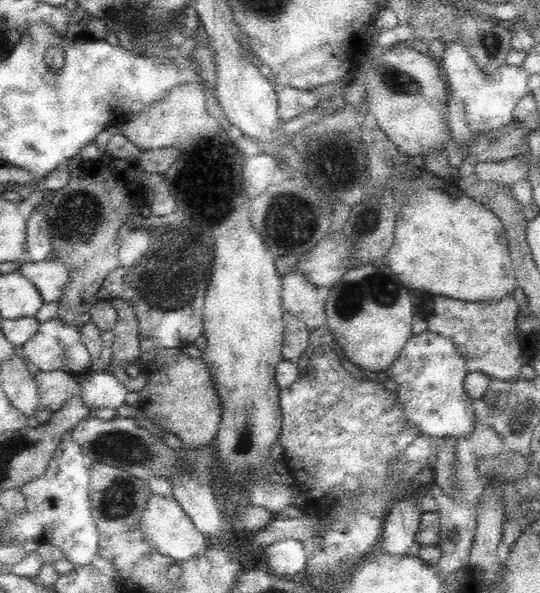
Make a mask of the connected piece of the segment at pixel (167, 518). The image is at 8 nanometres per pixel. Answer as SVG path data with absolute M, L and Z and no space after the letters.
M153 494L148 499L146 510L141 517L141 532L145 536L145 541L157 553L170 557L177 563L186 562L199 555L210 542L204 534L196 529L192 520L188 518L188 515L172 496Z

